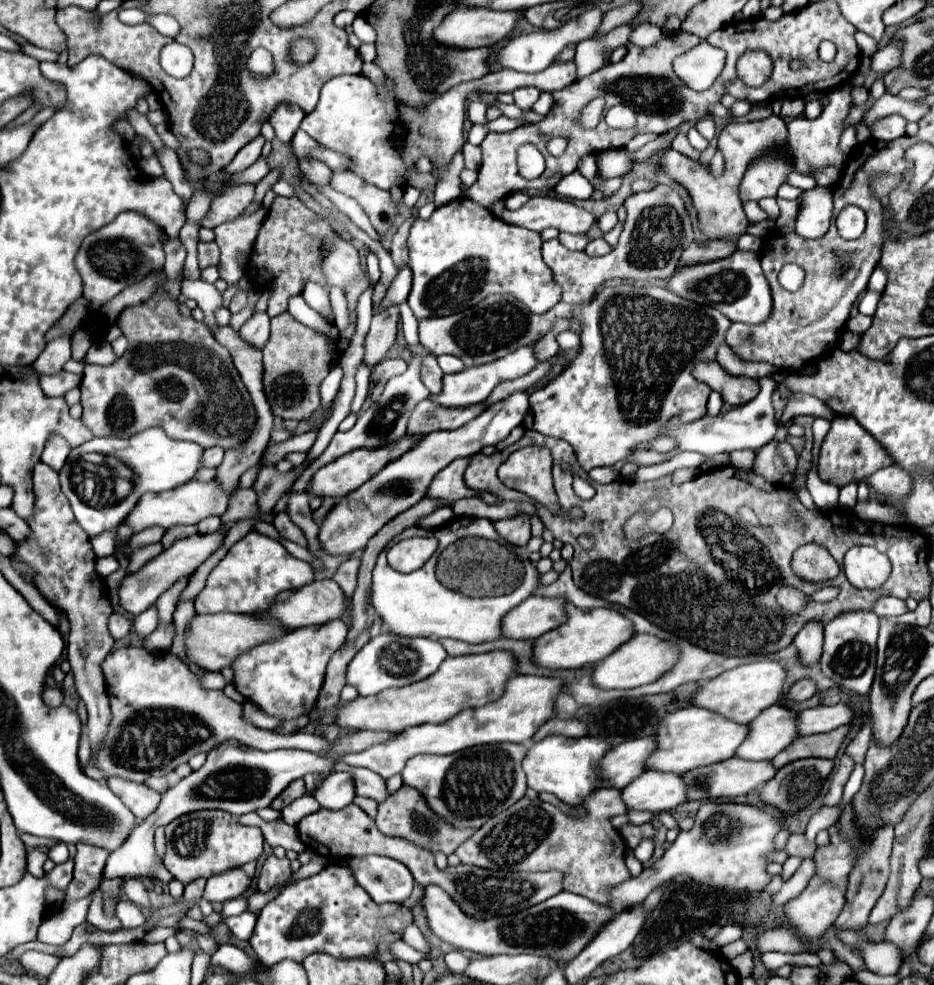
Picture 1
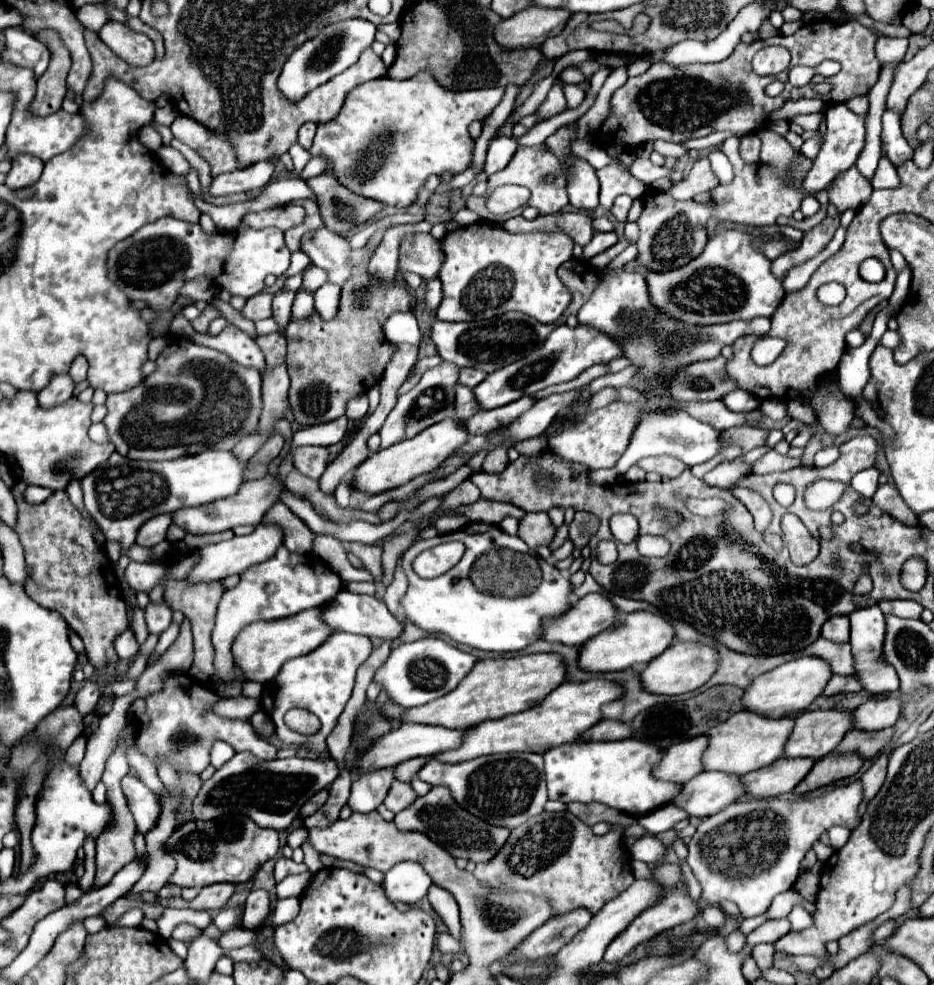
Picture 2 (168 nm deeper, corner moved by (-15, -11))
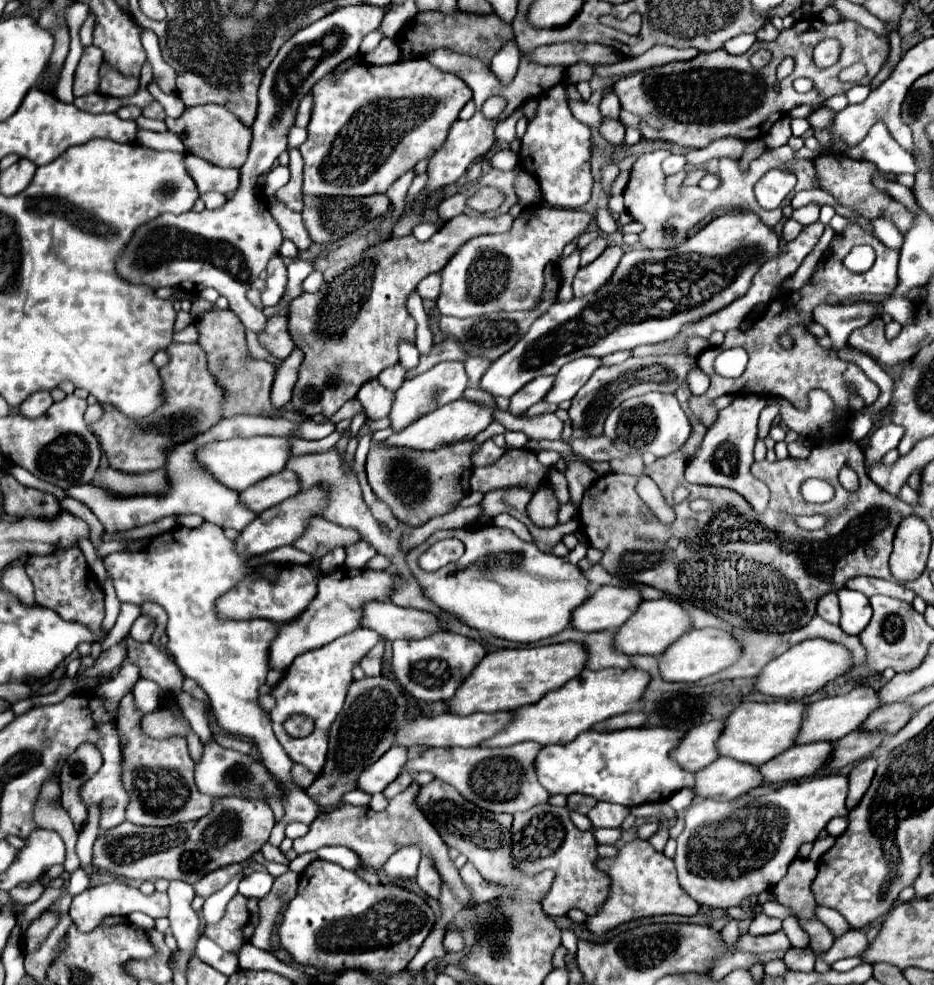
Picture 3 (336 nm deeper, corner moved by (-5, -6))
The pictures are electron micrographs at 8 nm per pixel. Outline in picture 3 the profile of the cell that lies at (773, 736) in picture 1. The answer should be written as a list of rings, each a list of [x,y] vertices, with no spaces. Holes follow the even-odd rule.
[[[859,684],[855,686],[849,694],[843,696],[835,696],[835,698],[823,698],[819,702],[809,704],[809,712],[805,716],[805,724],[797,736],[797,744],[807,744],[807,742],[821,742],[821,740],[829,740],[835,742],[843,736],[847,736],[853,730],[859,730],[861,724],[867,720],[867,716],[871,712],[875,712],[877,708],[881,708],[881,700],[879,700],[879,692],[873,690],[871,686]]]

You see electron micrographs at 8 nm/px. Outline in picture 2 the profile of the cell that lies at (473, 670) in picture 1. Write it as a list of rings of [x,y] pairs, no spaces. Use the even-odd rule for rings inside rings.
[[[555,653],[541,655],[517,655],[477,661],[467,677],[457,685],[455,691],[439,697],[427,705],[405,709],[401,721],[439,725],[445,729],[469,729],[487,719],[501,719],[505,715],[521,713],[537,703],[541,703],[547,693],[565,681],[565,667],[561,657]]]

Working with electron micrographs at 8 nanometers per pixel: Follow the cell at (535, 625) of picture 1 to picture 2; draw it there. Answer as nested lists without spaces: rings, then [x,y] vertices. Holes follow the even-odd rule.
[[[601,593],[573,603],[563,615],[543,621],[543,641],[581,645],[617,621],[617,609]]]

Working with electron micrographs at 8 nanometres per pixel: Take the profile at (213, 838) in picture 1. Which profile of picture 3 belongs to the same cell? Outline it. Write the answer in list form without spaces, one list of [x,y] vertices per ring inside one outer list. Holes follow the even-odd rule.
[[[221,798],[217,808],[201,820],[189,824],[175,824],[169,828],[149,828],[123,822],[107,830],[95,840],[93,866],[117,876],[133,880],[183,880],[195,884],[205,874],[227,864],[243,862],[257,852],[275,826],[275,816],[269,804],[243,798]]]

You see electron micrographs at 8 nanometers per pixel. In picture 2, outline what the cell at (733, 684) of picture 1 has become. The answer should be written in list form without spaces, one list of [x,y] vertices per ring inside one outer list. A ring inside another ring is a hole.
[[[799,657],[757,677],[745,689],[741,703],[747,711],[759,713],[761,717],[767,717],[767,719],[791,717],[805,711],[813,703],[813,699],[821,695],[823,685],[829,681],[829,677],[831,677],[831,667],[827,661],[817,659],[817,657]]]

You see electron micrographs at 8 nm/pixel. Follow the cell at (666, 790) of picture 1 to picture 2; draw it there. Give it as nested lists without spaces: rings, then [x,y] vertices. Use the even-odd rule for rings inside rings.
[[[699,773],[683,785],[683,791],[675,795],[669,805],[683,809],[689,817],[709,817],[739,797],[743,797],[739,777],[725,773]]]

